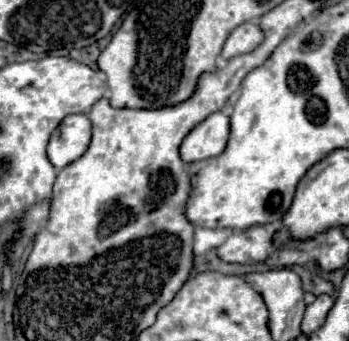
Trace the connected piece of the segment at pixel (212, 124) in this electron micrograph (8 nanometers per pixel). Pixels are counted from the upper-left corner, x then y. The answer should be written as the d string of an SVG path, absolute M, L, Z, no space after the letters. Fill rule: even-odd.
M223 112L209 114L181 142L179 154L185 164L219 156L229 138L229 118Z

